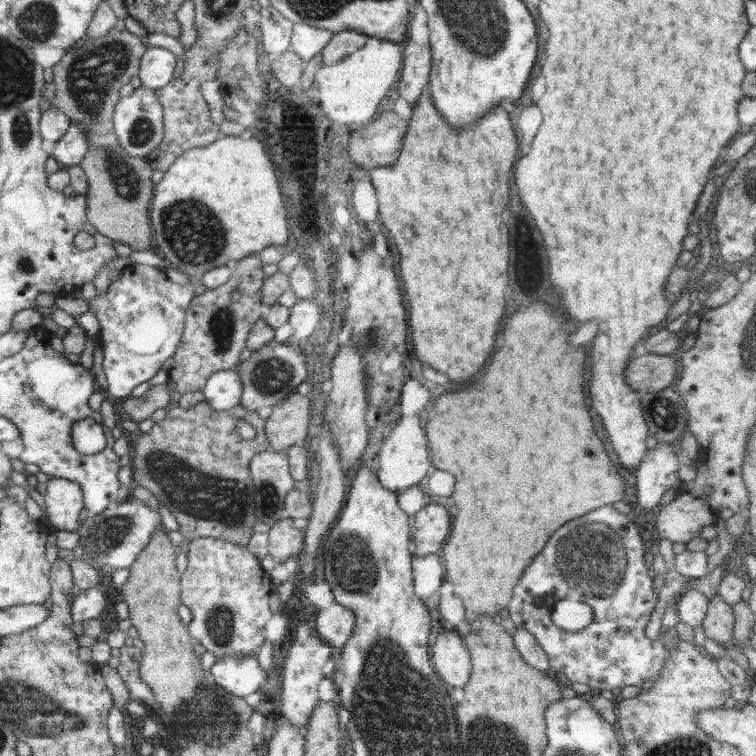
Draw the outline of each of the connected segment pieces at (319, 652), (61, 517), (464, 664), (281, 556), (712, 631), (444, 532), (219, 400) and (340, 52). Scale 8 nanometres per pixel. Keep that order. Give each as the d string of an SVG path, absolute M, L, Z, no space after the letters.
M315 632L311 633L304 642L299 642L291 634L285 647L288 648L289 653L282 669L282 690L280 692L282 706L280 714L286 717L292 726L304 730L312 711L320 701L317 693L318 686L320 681L324 679L322 668L330 660L332 647Z
M51 477L44 497L47 518L45 523L56 531L74 532L79 528L78 515L84 508L83 492L77 482Z
M448 630L436 637L432 646L431 662L434 662L438 676L454 688L462 688L468 682L473 666L471 656L464 648L460 636Z
M286 516L271 525L268 553L276 563L286 564L288 559L303 553L305 529L298 529L293 524L294 519Z
M716 593L711 599L706 612L702 628L705 635L710 640L714 640L720 645L734 642L733 626L735 618L733 608L730 608L724 599Z
M431 500L416 512L414 524L416 526L416 532L412 537L414 556L438 552L450 530L450 516L446 514L446 510Z
M236 369L213 372L201 392L214 410L228 410L240 405L242 381Z
M342 31L332 35L328 44L322 49L322 61L324 65L338 63L349 54L362 48L367 41L368 36L360 31Z

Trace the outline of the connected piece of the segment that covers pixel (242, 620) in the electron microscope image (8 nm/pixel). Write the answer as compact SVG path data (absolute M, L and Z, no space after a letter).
M210 536L193 539L188 544L188 568L181 574L181 602L192 611L192 621L187 624L191 640L200 643L216 659L225 656L251 656L264 644L264 626L273 613L269 608L269 596L274 589L271 578L261 567L260 560L242 545Z

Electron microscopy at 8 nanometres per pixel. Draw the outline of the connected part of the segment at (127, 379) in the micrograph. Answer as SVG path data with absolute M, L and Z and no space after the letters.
M130 264L112 280L106 293L91 299L89 311L98 318L100 328L96 338L104 350L104 376L108 382L108 393L113 397L122 399L130 396L138 384L149 381L162 368L166 360L174 357L185 327L186 309L196 295L195 284L196 280L187 285L180 285L168 279L163 269L144 264L138 266Z

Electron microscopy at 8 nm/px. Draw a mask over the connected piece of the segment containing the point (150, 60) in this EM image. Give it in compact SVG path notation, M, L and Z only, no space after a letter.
M146 47L139 66L138 78L144 87L158 89L174 78L176 55L163 47Z

